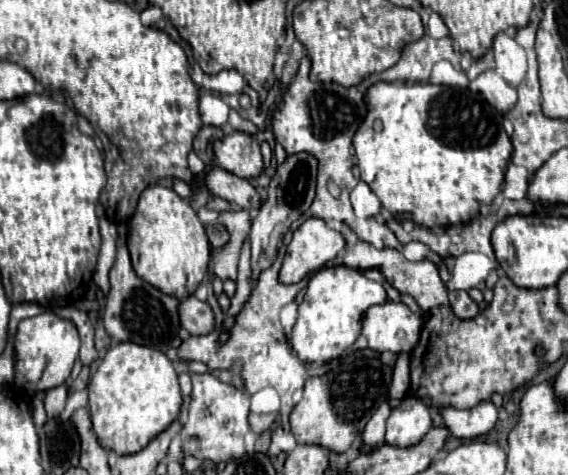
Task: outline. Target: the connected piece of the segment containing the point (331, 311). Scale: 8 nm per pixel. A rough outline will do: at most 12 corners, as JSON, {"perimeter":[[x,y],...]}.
{"perimeter":[[347,266],[309,280],[291,332],[303,362],[329,362],[361,334],[385,288]]}

